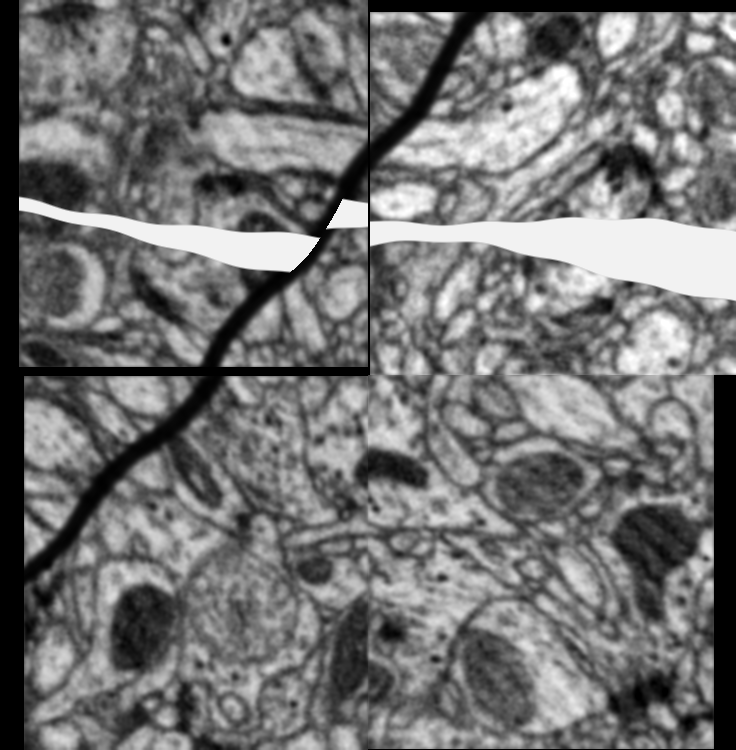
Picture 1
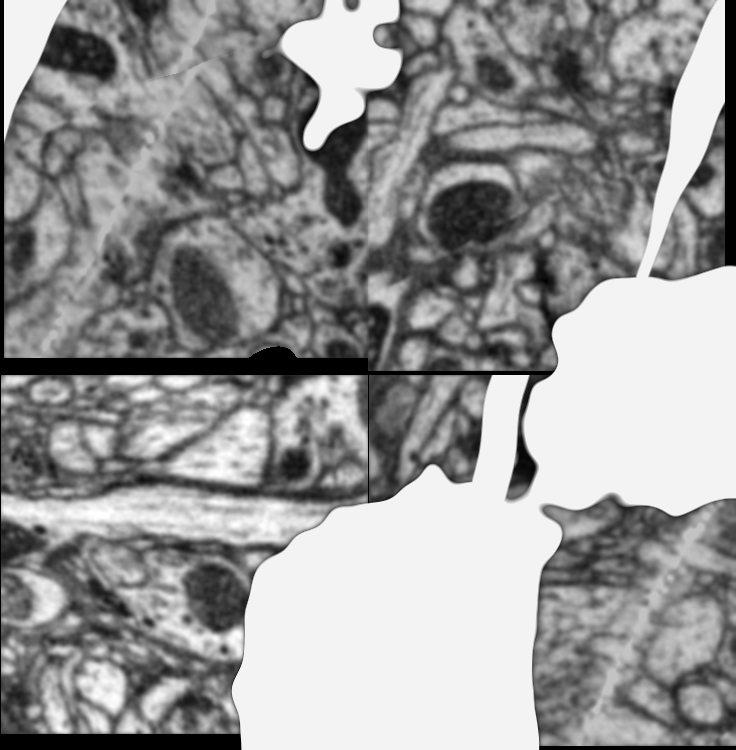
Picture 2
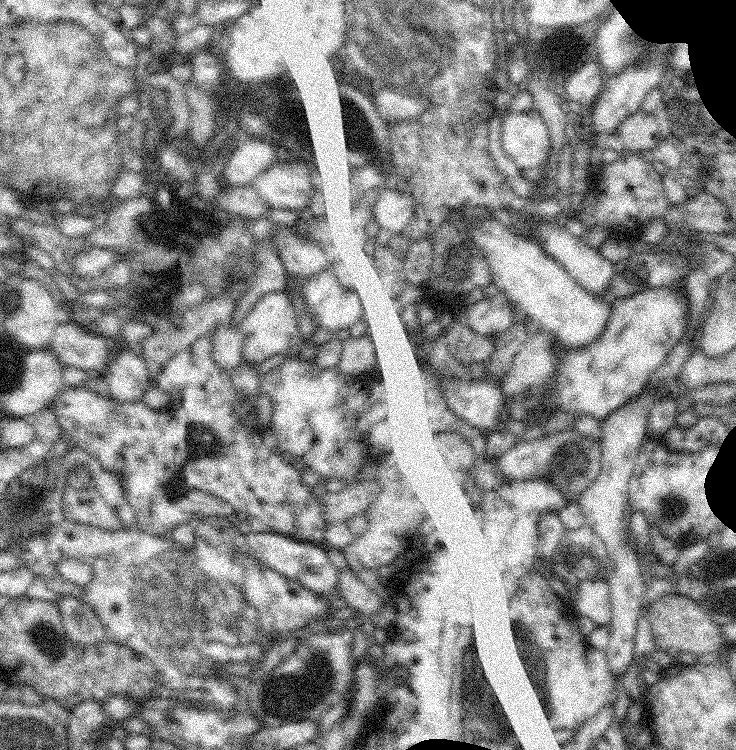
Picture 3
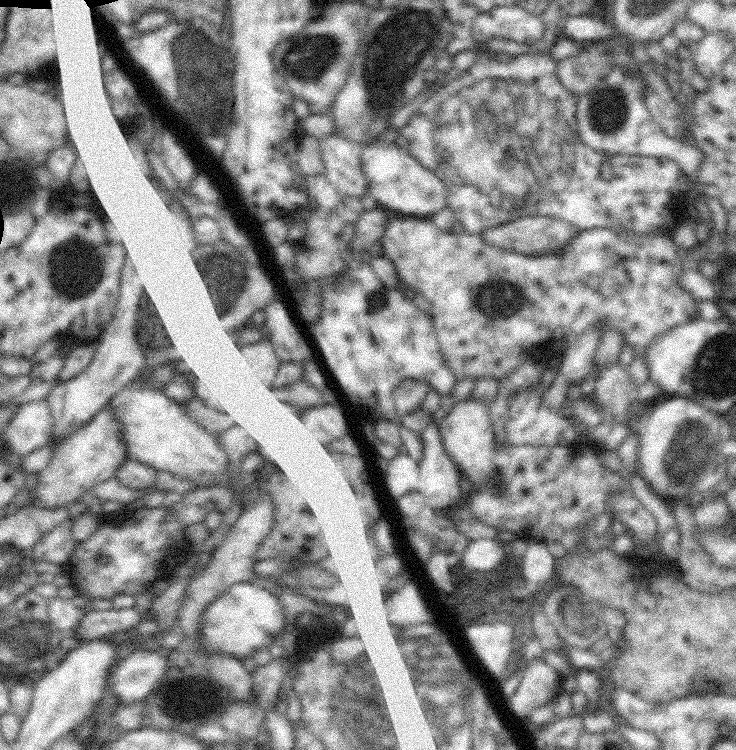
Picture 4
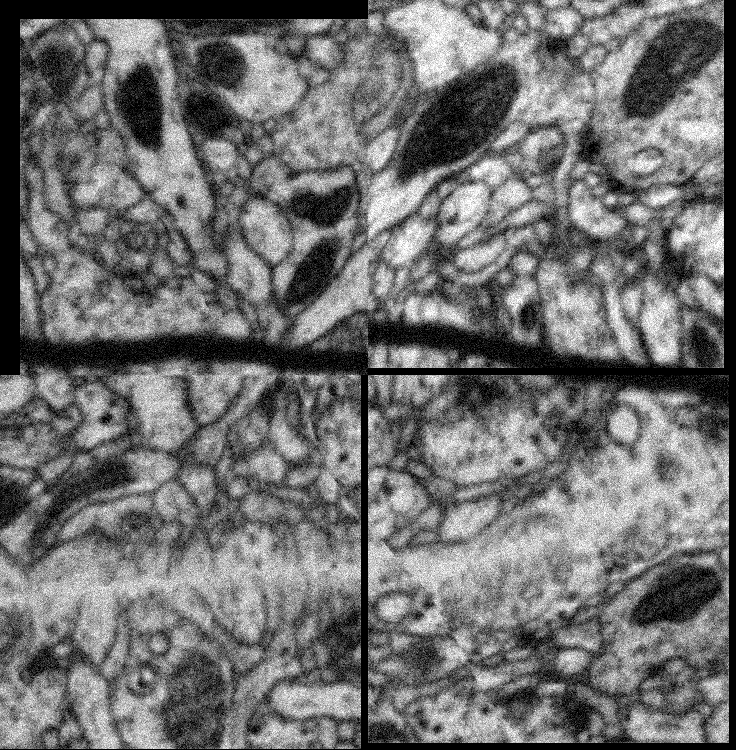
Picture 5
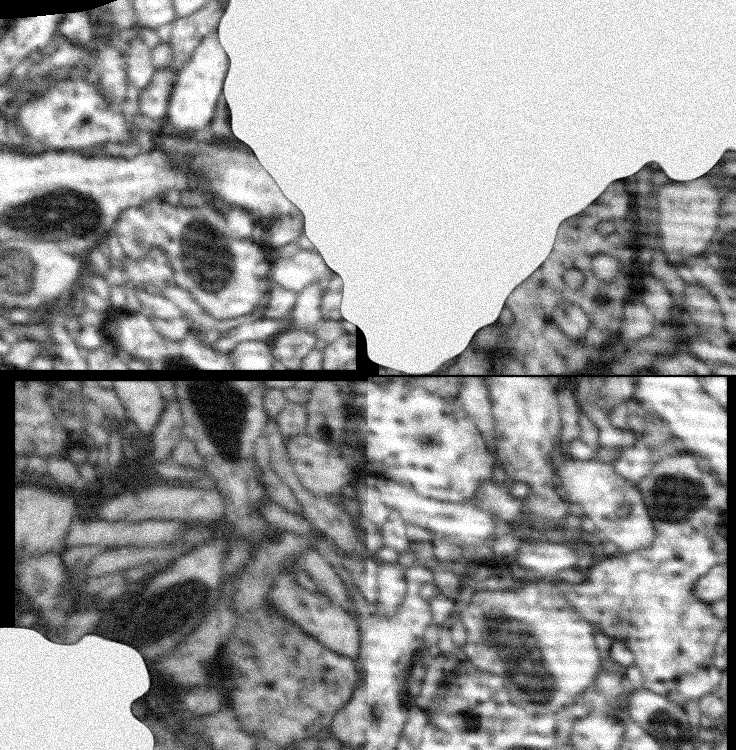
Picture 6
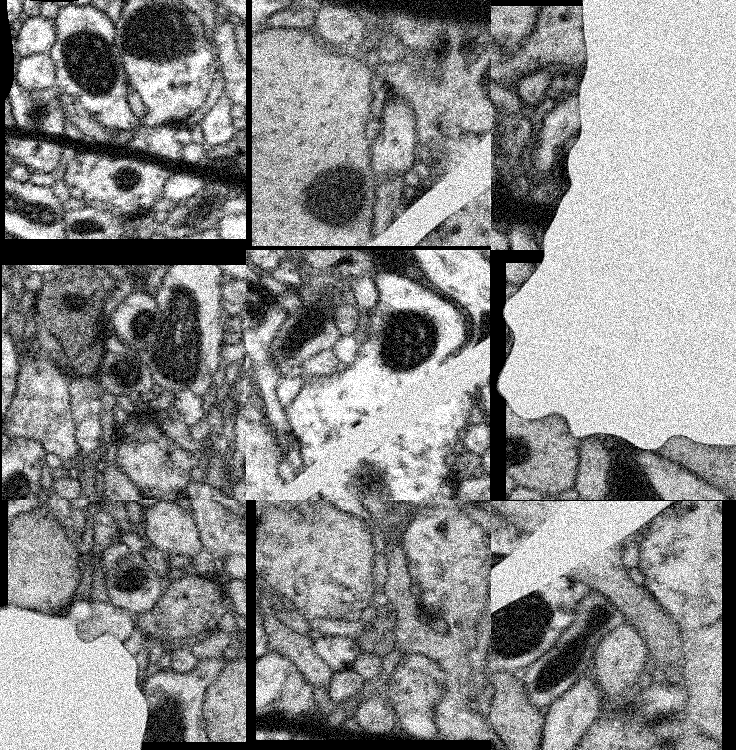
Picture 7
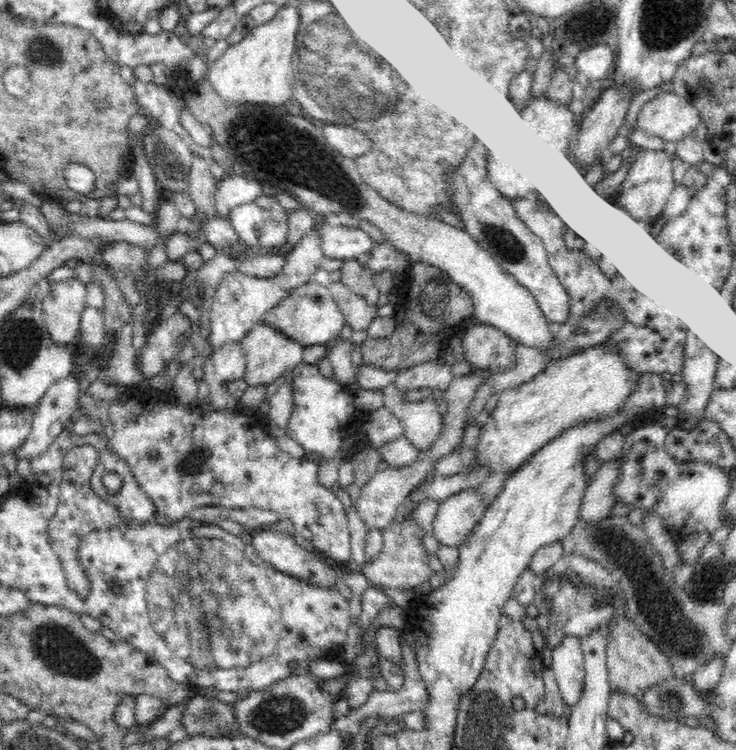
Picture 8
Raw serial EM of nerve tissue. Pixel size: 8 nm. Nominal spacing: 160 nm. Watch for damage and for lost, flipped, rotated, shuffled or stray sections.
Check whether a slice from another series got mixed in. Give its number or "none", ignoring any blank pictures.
7

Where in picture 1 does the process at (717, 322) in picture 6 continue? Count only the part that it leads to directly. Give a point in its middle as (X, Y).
(633, 399)

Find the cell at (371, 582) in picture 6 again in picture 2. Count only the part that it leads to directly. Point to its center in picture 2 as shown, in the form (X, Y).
(709, 178)

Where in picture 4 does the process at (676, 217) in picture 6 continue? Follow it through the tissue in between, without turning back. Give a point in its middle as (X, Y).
(84, 459)

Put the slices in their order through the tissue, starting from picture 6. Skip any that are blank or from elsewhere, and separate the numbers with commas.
6, 2, 1, 4, 3, 8, 5

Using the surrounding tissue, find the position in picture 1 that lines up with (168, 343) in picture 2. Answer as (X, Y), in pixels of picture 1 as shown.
(469, 712)

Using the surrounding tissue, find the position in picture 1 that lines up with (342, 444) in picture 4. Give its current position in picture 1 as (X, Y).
(413, 329)

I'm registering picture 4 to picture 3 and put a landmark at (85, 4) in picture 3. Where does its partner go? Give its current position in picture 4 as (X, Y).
(641, 746)

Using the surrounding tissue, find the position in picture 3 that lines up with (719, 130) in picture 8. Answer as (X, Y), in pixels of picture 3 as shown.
(697, 145)

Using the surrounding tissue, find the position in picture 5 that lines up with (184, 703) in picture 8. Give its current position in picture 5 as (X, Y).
(540, 664)

